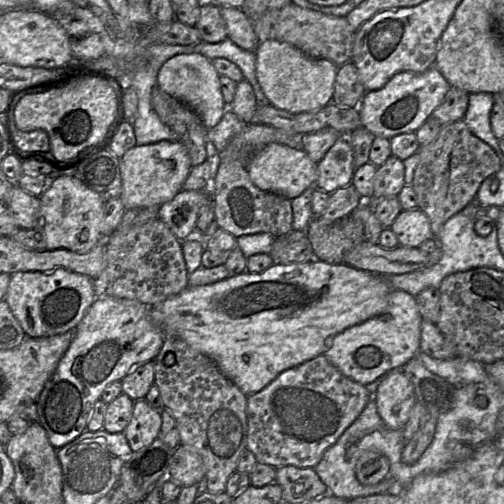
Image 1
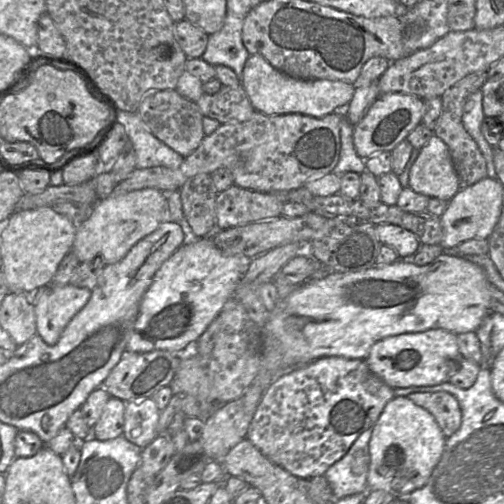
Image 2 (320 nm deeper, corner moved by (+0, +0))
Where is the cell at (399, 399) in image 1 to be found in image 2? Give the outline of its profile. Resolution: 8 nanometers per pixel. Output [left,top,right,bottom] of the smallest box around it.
[368,396,446,499]

